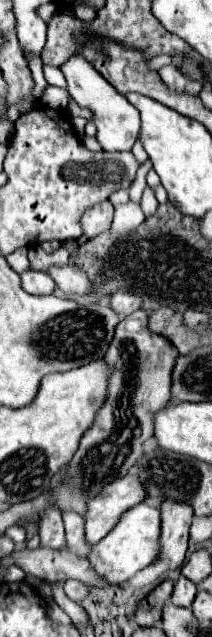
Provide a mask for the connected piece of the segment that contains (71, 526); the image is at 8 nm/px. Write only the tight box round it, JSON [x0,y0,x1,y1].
[64,512,92,558]

